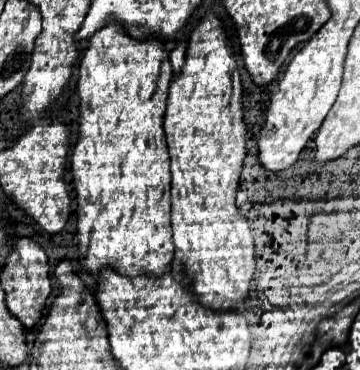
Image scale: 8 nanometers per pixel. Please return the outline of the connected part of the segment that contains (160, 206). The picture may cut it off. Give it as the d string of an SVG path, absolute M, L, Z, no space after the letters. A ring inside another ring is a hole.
M110 20L96 30L80 58L80 132L72 150L70 166L78 196L80 264L92 274L98 274L100 268L110 266L124 276L160 276L174 258L170 230L170 158L162 126L170 78L172 66L166 44L154 36L132 38L126 26L118 20Z

